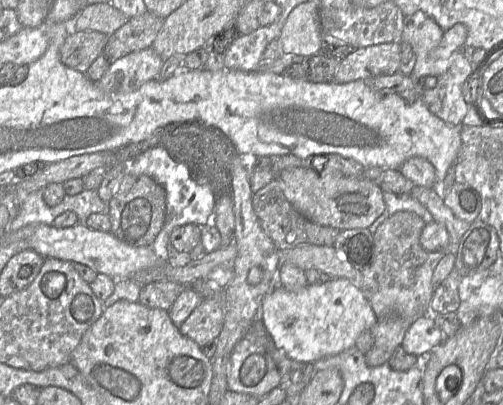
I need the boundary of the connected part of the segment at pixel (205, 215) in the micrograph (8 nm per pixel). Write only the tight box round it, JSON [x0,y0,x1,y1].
[124,147,216,250]

